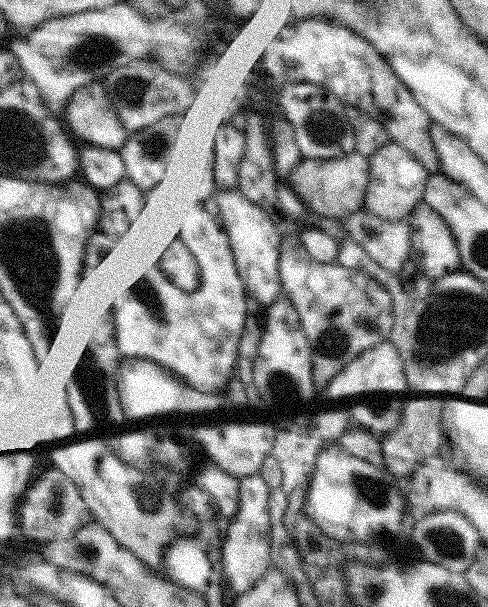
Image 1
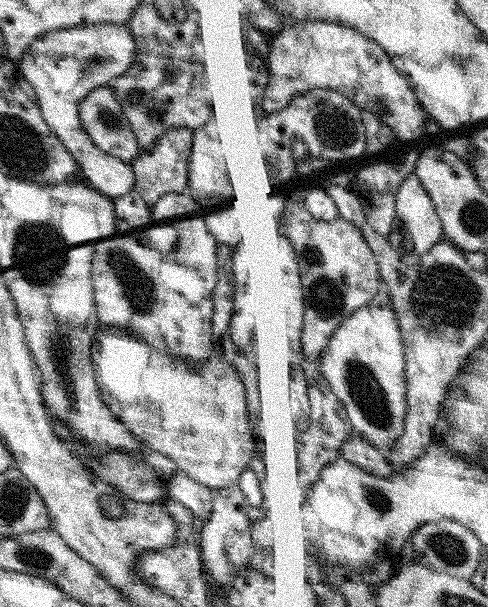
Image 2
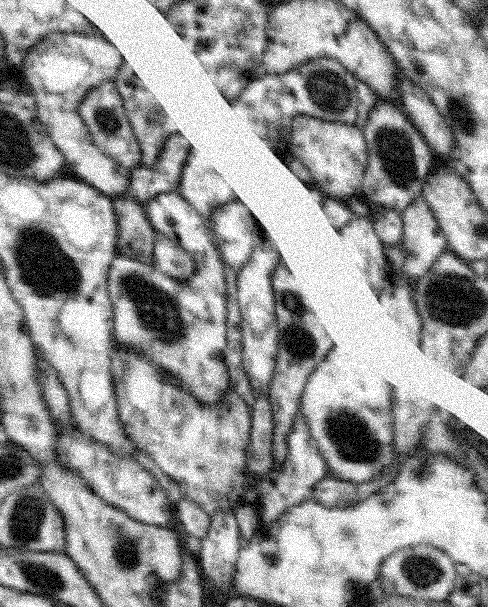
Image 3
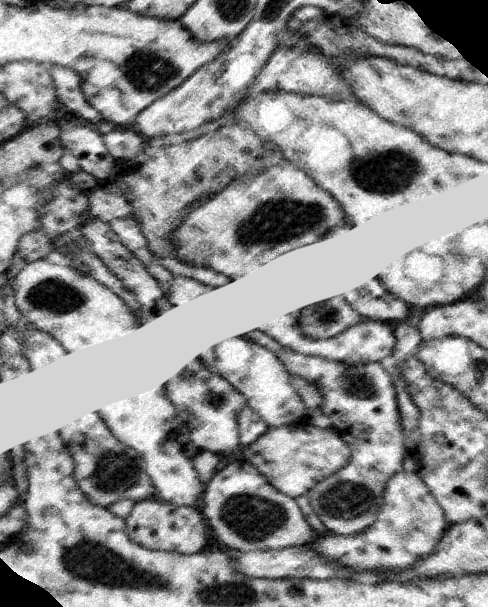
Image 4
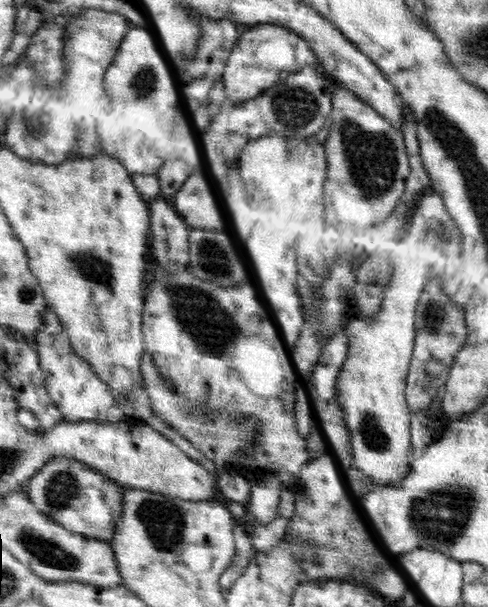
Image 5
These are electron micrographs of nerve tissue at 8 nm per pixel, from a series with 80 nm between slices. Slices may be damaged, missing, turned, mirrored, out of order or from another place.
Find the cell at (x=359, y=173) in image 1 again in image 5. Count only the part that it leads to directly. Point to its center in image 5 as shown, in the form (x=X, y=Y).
(x=285, y=176)

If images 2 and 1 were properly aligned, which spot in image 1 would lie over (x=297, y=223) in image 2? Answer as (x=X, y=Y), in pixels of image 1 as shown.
(x=300, y=271)

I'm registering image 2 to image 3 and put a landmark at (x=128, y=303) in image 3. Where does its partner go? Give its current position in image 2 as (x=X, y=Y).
(x=115, y=288)

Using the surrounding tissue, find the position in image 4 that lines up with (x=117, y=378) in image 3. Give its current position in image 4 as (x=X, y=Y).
(x=267, y=141)

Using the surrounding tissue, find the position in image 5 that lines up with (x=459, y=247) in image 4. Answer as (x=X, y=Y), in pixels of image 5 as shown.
(x=67, y=200)

